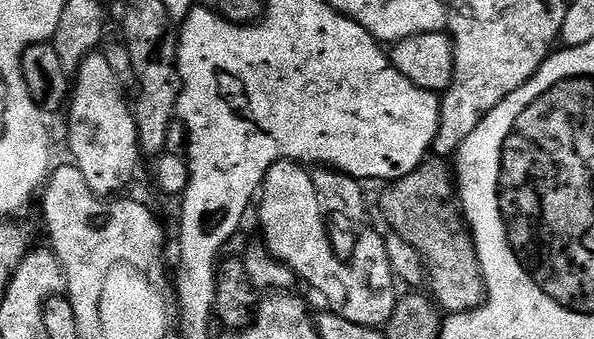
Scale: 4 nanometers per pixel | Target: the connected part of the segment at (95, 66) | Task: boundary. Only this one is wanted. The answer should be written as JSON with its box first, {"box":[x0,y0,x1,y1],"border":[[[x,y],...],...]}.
{"box":[68,54,138,198],"border":[[[95,54],[84,58],[72,80],[72,95],[68,101],[70,112],[70,152],[74,167],[84,174],[84,182],[94,195],[114,198],[134,180],[138,172],[138,131],[131,101],[126,100],[127,89],[116,78],[108,58]]]}

